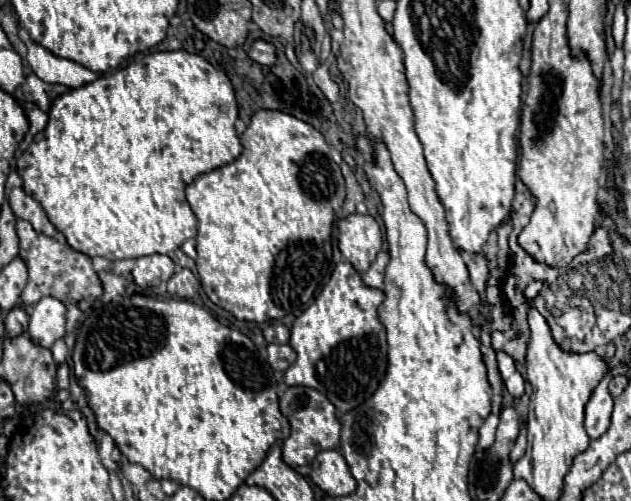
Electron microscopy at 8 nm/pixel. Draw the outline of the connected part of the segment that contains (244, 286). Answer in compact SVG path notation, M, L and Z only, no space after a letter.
M258 110L258 112L254 112L248 128L240 136L240 142L242 142L244 150L242 150L242 154L234 162L198 176L186 188L186 200L188 200L192 212L198 218L198 236L196 236L198 258L196 258L196 268L198 268L198 276L200 276L202 288L204 288L206 296L216 306L228 310L238 320L266 322L266 320L284 318L288 312L300 314L314 300L316 292L326 284L326 280L330 278L330 272L332 272L332 236L330 234L332 234L334 210L338 210L344 204L344 198L346 198L344 176L340 172L340 166L332 160L330 146L326 144L324 136L312 124L302 122L296 116L290 116L290 114L284 114L284 112L276 112L276 110Z

